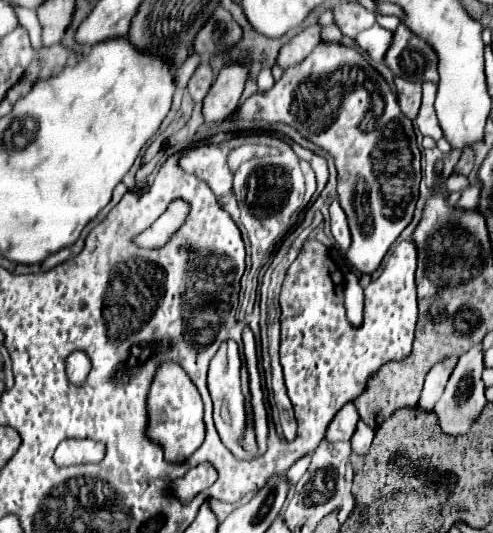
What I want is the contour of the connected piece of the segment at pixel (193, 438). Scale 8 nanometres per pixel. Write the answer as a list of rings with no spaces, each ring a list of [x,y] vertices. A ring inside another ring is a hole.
[[[172,361],[160,363],[156,369],[156,375],[152,379],[152,387],[148,391],[148,409],[152,409],[152,415],[162,409],[166,413],[164,423],[150,421],[150,431],[154,441],[160,441],[164,449],[164,459],[170,463],[180,463],[188,459],[204,441],[204,421],[202,421],[202,399],[194,383],[188,379],[186,371]],[[180,455],[180,457],[178,457]]]

